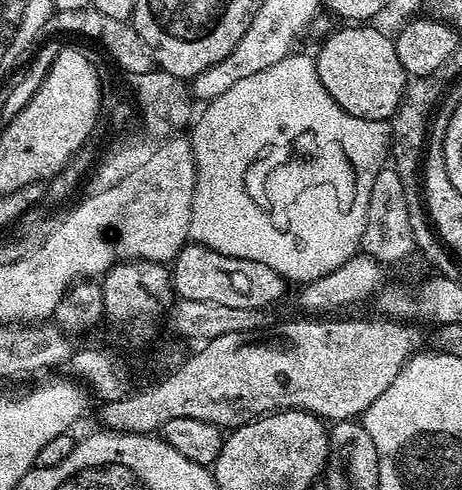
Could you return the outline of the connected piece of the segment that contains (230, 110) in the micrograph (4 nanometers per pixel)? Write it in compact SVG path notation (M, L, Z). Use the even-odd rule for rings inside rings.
M294 52L288 58L279 60L279 64L271 64L271 68L263 68L263 72L255 72L255 76L247 76L247 80L239 80L231 84L231 88L227 88L223 96L214 98L202 110L205 111L202 114L200 111L196 115L191 126L193 155L197 165L197 183L194 186L191 204L189 238L196 245L211 248L223 256L259 260L259 264L267 264L267 268L275 268L279 276L283 276L290 283L297 282L296 284L313 282L317 278L327 276L327 272L347 264L347 260L355 257L361 248L367 204L371 200L371 184L375 184L375 176L379 176L379 172L386 165L387 155L391 150L391 130L385 122L356 118L343 108L339 108L331 92L323 88L323 80L319 80L316 57L312 53L300 54L300 52Z

